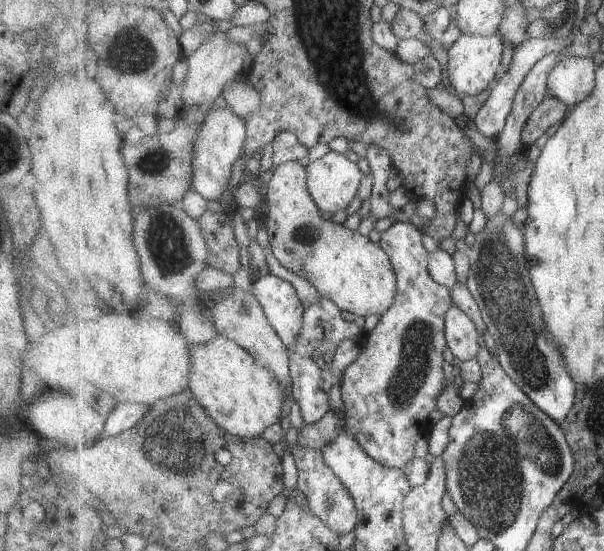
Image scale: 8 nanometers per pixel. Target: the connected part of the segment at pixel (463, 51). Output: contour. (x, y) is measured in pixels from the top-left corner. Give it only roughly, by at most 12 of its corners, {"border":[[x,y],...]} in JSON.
{"border":[[461,34],[443,52],[446,79],[477,96],[501,74],[503,42]]}

